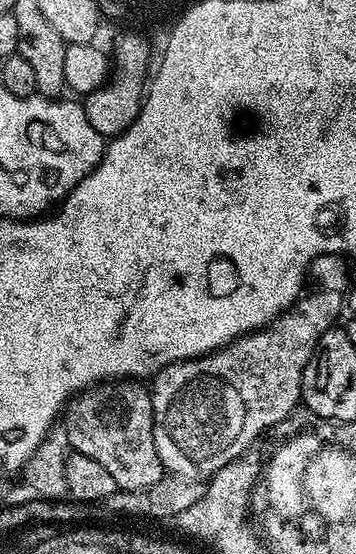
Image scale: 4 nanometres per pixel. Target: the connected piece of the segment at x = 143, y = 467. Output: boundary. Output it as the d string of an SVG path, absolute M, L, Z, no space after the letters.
M116 380L80 391L69 401L62 414L62 428L68 433L69 447L90 460L98 460L121 491L150 488L165 475L154 448L152 392L140 380Z

